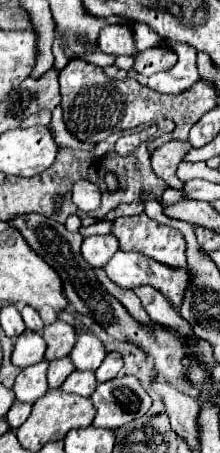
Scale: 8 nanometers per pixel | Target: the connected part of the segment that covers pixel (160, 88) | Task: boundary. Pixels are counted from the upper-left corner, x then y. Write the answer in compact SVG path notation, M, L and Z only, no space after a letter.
M172 41L172 49L178 53L178 63L170 71L162 71L150 77L144 77L136 73L134 69L128 71L128 77L136 79L138 83L158 91L158 93L180 93L192 87L192 83L198 81L198 69L196 69L196 49L192 49L186 43Z

